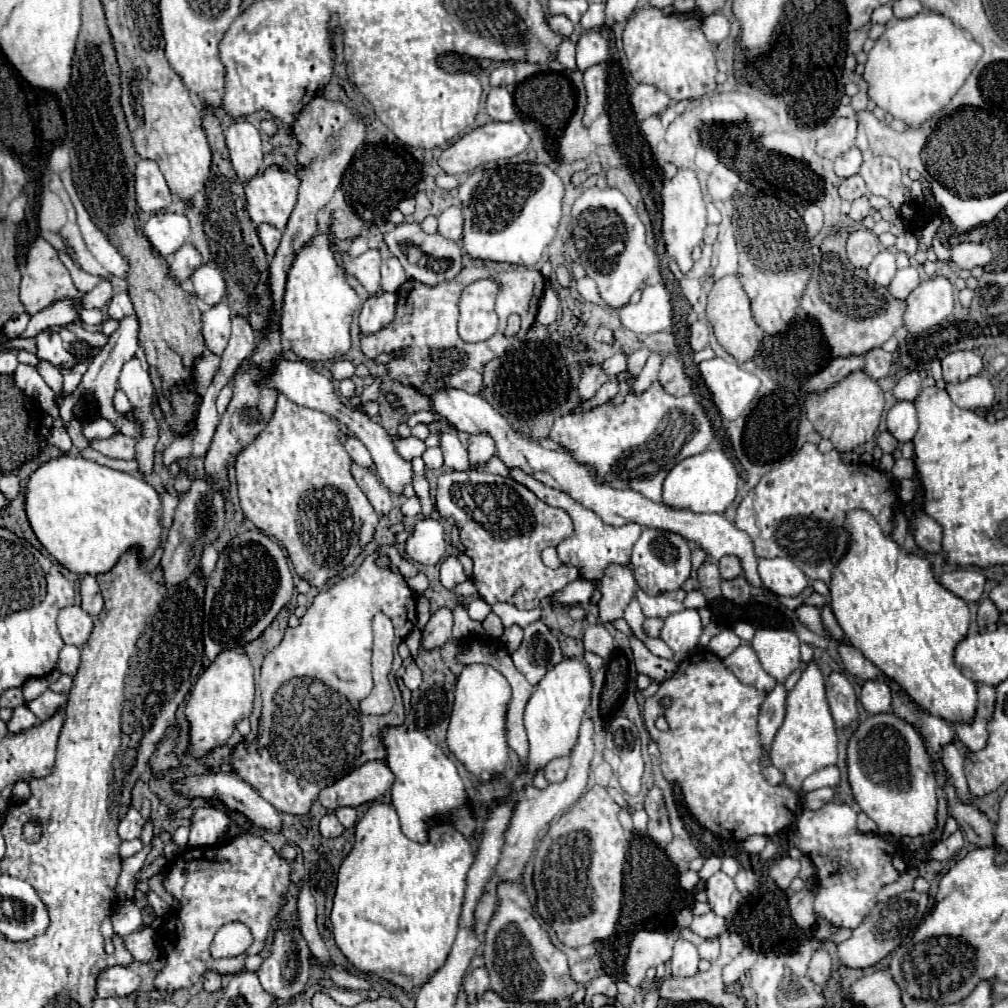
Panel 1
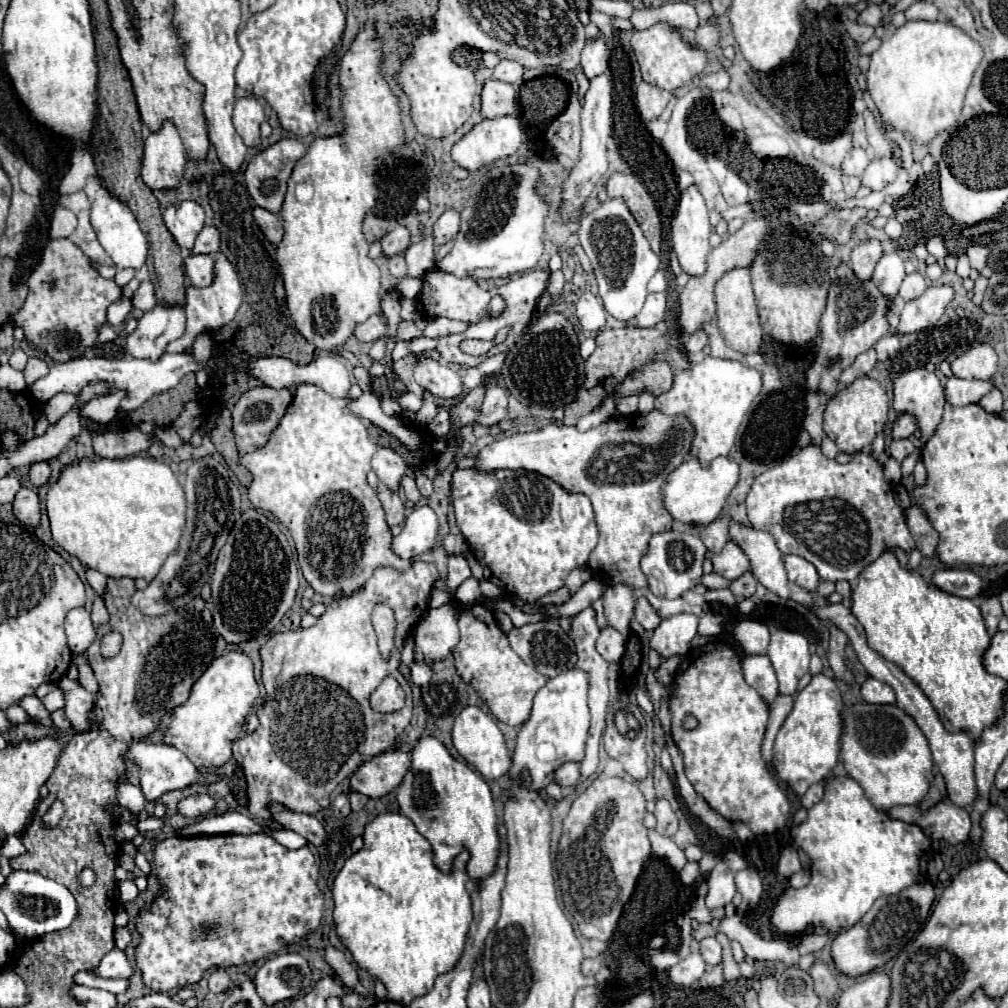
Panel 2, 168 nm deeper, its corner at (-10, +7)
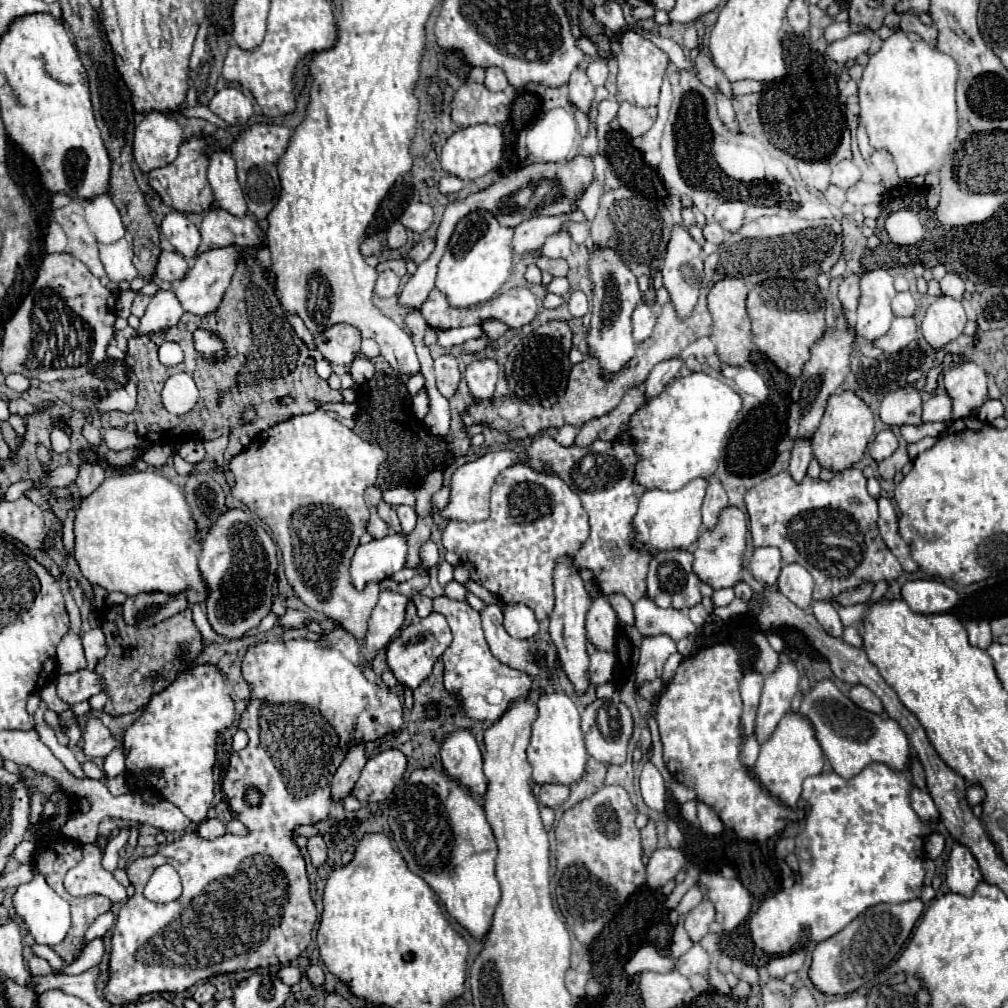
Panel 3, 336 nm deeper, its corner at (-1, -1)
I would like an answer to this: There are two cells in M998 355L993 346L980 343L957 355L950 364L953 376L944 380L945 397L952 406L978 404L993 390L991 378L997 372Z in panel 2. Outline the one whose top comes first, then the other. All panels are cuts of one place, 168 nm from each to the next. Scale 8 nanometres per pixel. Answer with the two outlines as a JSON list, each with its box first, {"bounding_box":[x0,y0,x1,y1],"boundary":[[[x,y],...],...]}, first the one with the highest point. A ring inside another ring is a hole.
[{"bounding_box":[950,343,998,380],"boundary":[[[980,343],[957,355],[950,364],[953,376],[964,380],[990,380],[997,372],[998,355],[993,346]]]},{"bounding_box":[944,376,993,407],"boundary":[[[956,376],[944,380],[945,397],[952,406],[961,407],[978,404],[980,399],[993,390],[992,380],[964,380]]]}]

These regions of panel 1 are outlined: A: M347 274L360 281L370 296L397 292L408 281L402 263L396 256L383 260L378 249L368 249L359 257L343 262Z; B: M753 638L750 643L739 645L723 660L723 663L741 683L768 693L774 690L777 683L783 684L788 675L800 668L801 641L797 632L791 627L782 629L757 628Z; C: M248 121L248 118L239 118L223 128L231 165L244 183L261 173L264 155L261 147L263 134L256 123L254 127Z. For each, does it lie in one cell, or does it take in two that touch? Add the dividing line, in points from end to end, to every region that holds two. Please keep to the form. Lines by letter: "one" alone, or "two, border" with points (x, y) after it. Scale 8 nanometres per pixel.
A: two, border (383, 260), (380, 265), (380, 286), (384, 292)
B: two, border (748, 644), (751, 646), (761, 666), (777, 682)
C: one

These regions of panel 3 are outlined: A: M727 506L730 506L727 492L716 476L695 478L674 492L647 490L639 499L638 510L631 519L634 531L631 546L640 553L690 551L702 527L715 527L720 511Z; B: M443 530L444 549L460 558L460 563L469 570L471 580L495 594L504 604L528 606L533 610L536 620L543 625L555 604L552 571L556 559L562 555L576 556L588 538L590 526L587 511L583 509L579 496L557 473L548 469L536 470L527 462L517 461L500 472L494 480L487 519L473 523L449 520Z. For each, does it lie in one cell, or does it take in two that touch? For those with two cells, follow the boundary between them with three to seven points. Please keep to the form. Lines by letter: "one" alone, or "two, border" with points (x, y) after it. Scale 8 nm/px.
A: two, border (706, 479), (705, 493), (701, 502), (701, 522), (703, 526)
B: one

